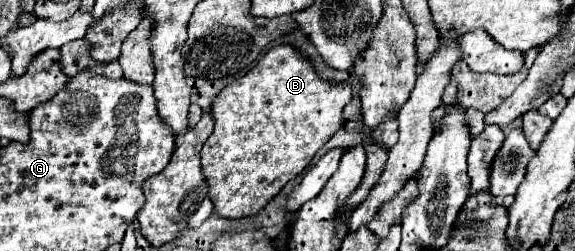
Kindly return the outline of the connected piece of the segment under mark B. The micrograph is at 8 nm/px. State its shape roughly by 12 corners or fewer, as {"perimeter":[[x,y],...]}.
{"perimeter":[[272,47],[210,105],[218,217],[256,215],[340,129],[350,83]]}

